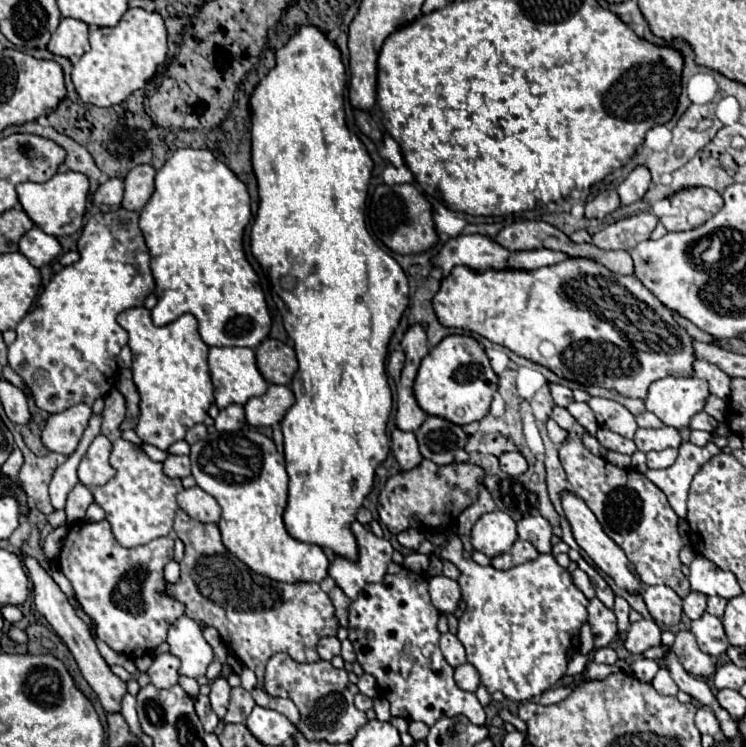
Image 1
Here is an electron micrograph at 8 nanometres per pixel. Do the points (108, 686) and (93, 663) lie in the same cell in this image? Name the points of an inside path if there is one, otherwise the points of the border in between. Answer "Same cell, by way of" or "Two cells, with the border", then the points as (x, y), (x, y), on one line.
Same cell, by way of (98, 677)

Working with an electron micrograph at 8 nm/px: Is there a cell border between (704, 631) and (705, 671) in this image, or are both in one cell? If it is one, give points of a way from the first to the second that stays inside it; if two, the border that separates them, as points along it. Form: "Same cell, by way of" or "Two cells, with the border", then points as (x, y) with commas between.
Two cells, with the border (691, 630), (691, 633), (696, 637), (699, 649), (703, 653), (711, 655), (711, 657), (720, 659)

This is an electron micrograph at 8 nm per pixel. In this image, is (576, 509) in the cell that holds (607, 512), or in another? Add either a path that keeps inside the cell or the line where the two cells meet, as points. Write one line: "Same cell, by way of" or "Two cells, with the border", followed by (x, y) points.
Two cells, with the border (572, 490), (593, 511), (607, 537), (610, 537), (623, 549), (627, 559), (635, 566), (635, 571), (643, 584)

